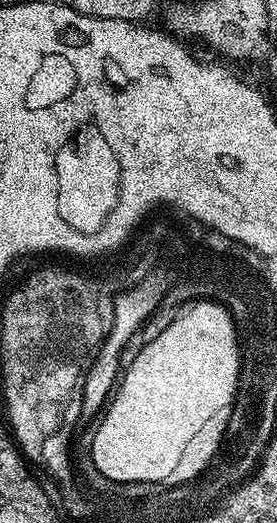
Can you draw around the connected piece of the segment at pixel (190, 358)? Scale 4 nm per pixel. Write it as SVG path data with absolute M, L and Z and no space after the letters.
M198 299L190 303L174 316L171 326L167 326L155 342L143 346L135 362L124 369L91 441L95 468L119 483L160 482L178 465L187 442L203 426L213 424L221 416L221 411L233 407L240 368L241 353L233 317L223 310L221 304L211 300Z

